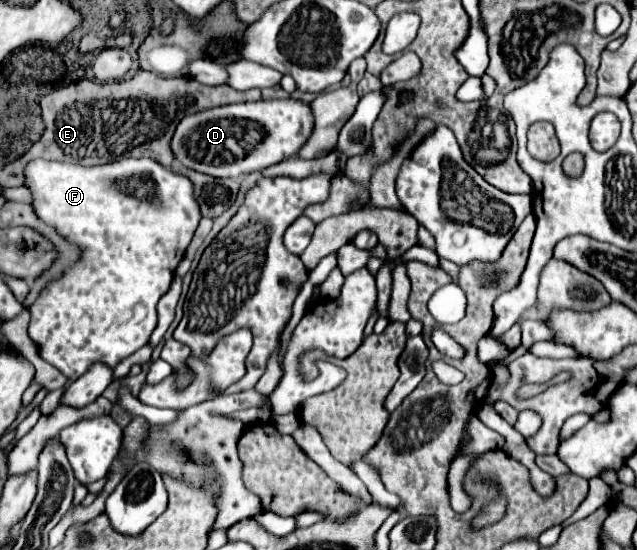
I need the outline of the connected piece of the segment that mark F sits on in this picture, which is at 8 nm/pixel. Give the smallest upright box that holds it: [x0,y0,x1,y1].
[25,157,201,381]

